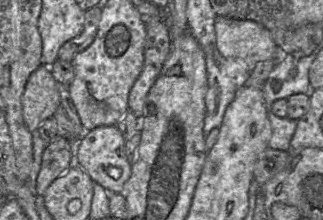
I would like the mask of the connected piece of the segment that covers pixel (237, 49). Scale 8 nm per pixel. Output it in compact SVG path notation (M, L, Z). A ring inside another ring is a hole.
M216 16L214 28L216 47L226 59L241 59L252 69L258 62L277 59L279 56L279 48L271 33L254 21Z

